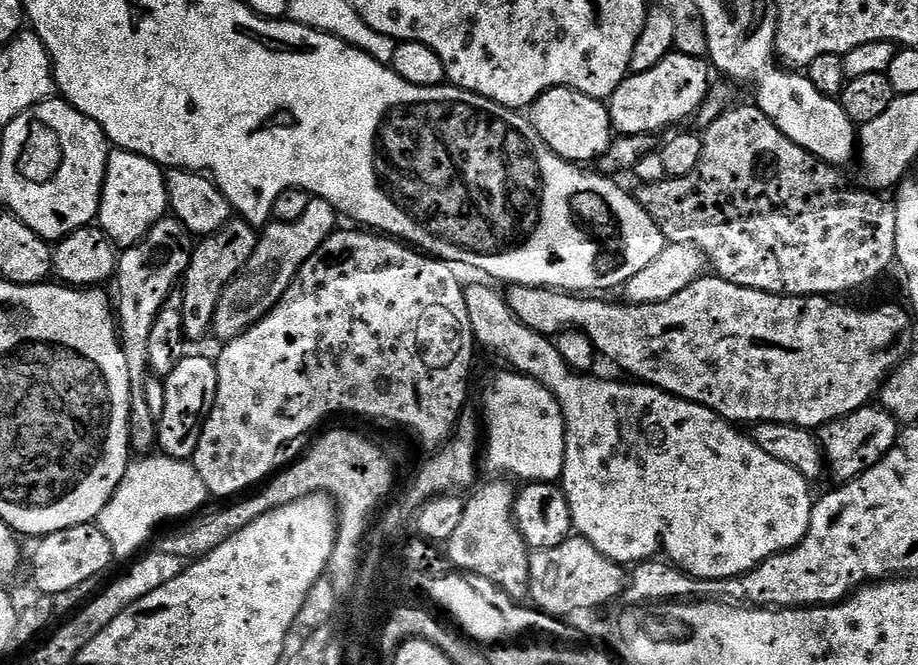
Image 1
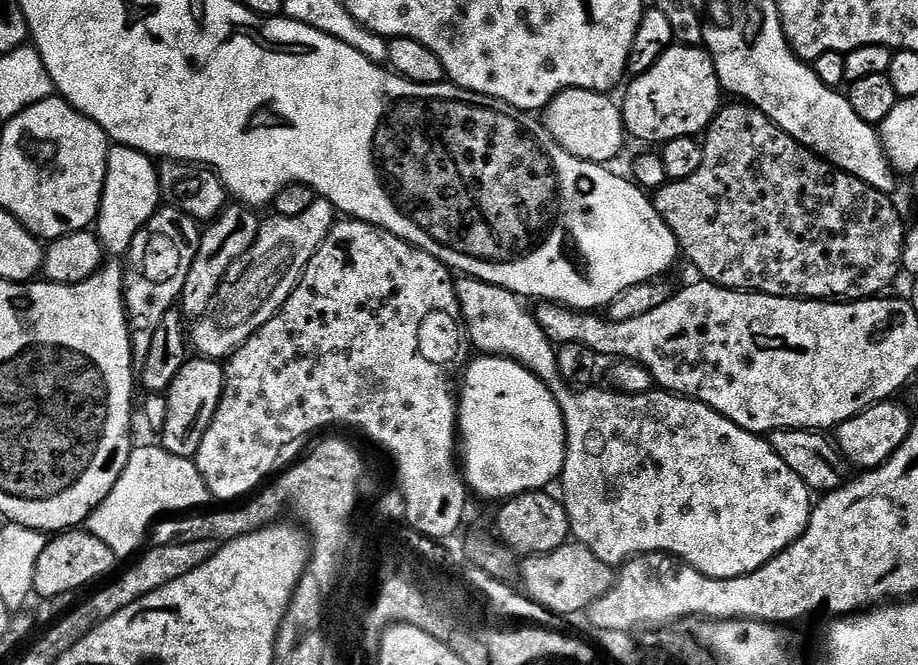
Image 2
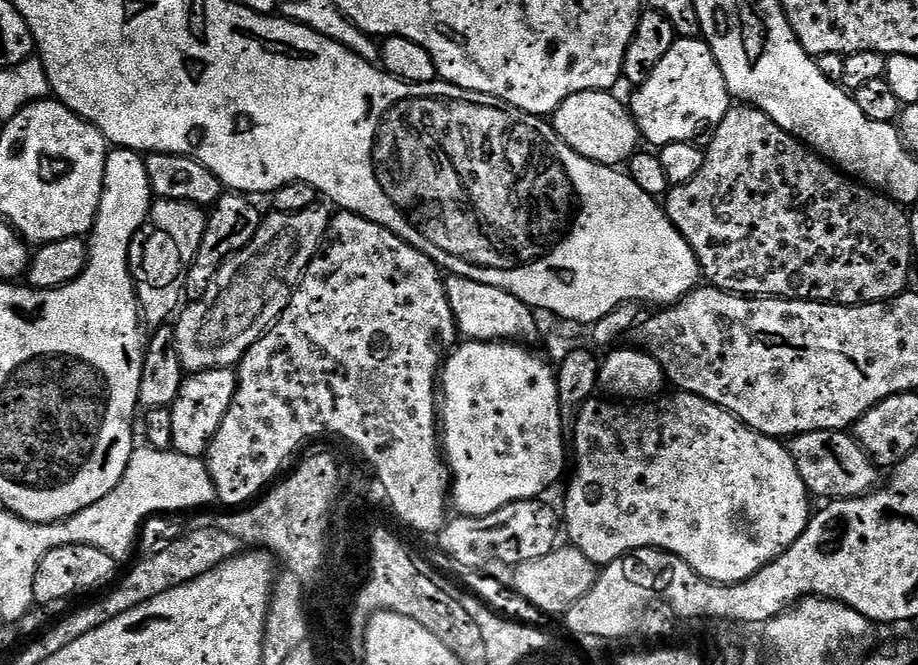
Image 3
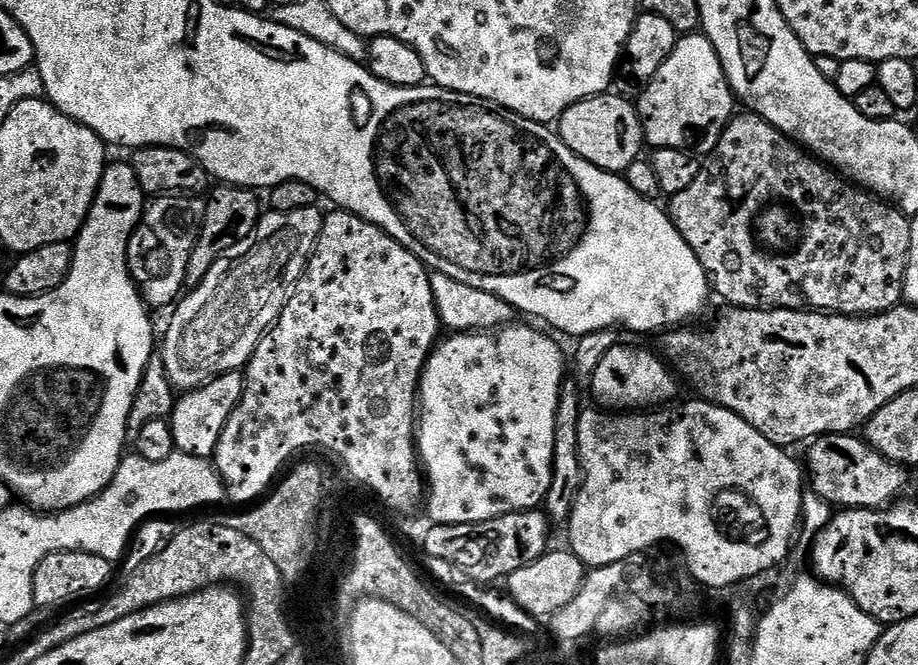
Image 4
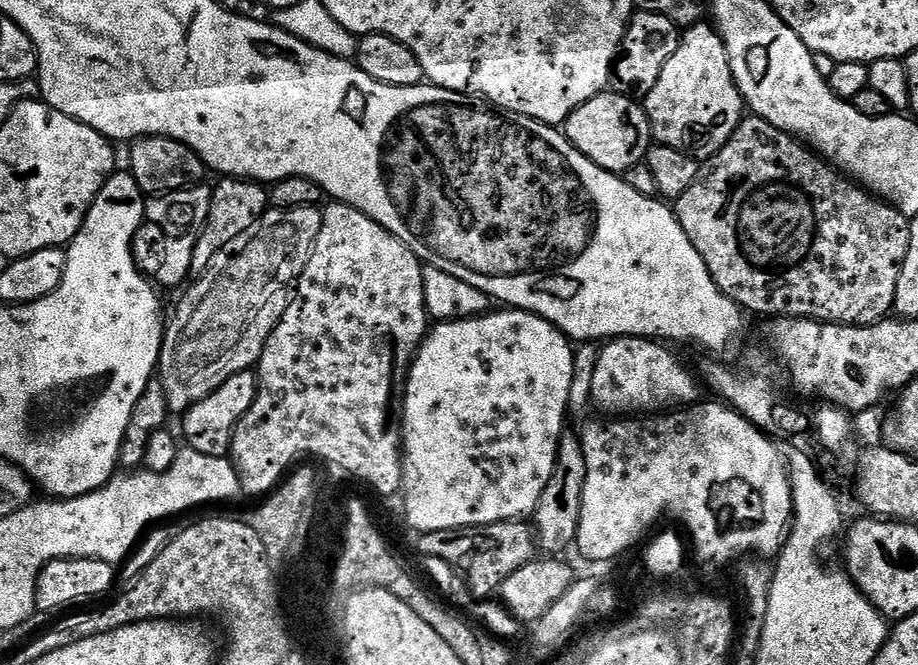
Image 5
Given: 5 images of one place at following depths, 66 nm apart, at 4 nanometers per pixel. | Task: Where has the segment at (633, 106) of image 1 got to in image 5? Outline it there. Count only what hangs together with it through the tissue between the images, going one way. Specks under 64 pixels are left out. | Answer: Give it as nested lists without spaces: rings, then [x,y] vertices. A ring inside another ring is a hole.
[[[707,23],[683,29],[678,50],[674,50],[666,66],[662,66],[654,90],[642,100],[652,127],[653,141],[681,148],[698,162],[718,154],[746,116],[744,96],[734,82],[726,46],[715,27]]]

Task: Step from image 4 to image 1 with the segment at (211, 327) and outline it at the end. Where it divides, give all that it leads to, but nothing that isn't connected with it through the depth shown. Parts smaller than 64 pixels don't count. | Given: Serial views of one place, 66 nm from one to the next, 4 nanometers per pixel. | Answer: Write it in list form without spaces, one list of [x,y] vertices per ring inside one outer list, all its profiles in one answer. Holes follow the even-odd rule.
[[[313,198],[310,206],[306,206],[306,214],[302,214],[298,222],[269,223],[259,233],[254,254],[250,254],[250,262],[246,262],[242,271],[222,290],[222,298],[218,298],[218,310],[214,310],[211,335],[217,336],[220,342],[227,342],[238,338],[238,334],[257,324],[279,302],[282,294],[286,294],[292,279],[298,274],[300,267],[314,254],[314,250],[318,250],[318,246],[322,246],[322,242],[326,242],[326,238],[337,231],[336,220],[338,221],[338,213],[330,202]]]

